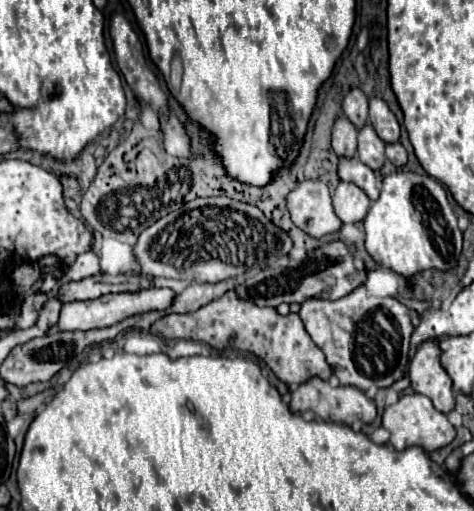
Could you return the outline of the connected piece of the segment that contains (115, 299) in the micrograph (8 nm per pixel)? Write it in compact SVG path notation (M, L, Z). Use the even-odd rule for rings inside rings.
M150 287L150 289L140 289L136 293L108 293L102 295L98 299L90 299L90 301L72 301L72 303L64 303L62 311L60 311L60 321L58 321L58 329L62 331L88 331L88 329L96 329L96 327L110 327L116 325L118 321L138 315L138 313L148 313L148 311L166 311L172 301L174 301L176 293L168 287Z

